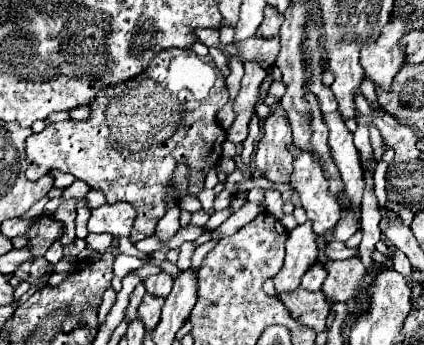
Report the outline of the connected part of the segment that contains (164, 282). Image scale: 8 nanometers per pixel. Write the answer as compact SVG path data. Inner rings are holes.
M161 270L159 274L149 276L149 278L145 280L145 288L147 288L147 292L149 292L149 294L163 296L163 298L169 294L171 284L173 284L173 278L171 278L167 272L163 272L163 270Z

